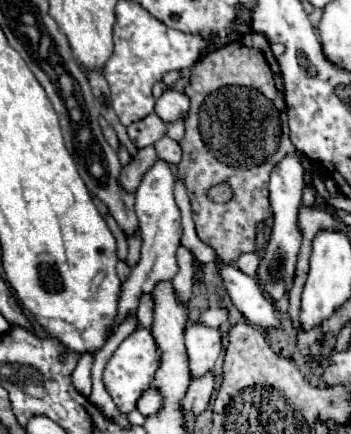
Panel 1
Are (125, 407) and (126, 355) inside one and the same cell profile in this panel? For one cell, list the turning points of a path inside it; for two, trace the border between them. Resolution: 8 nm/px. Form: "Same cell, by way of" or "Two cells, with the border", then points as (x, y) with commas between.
Same cell, by way of (125, 405), (139, 377)

